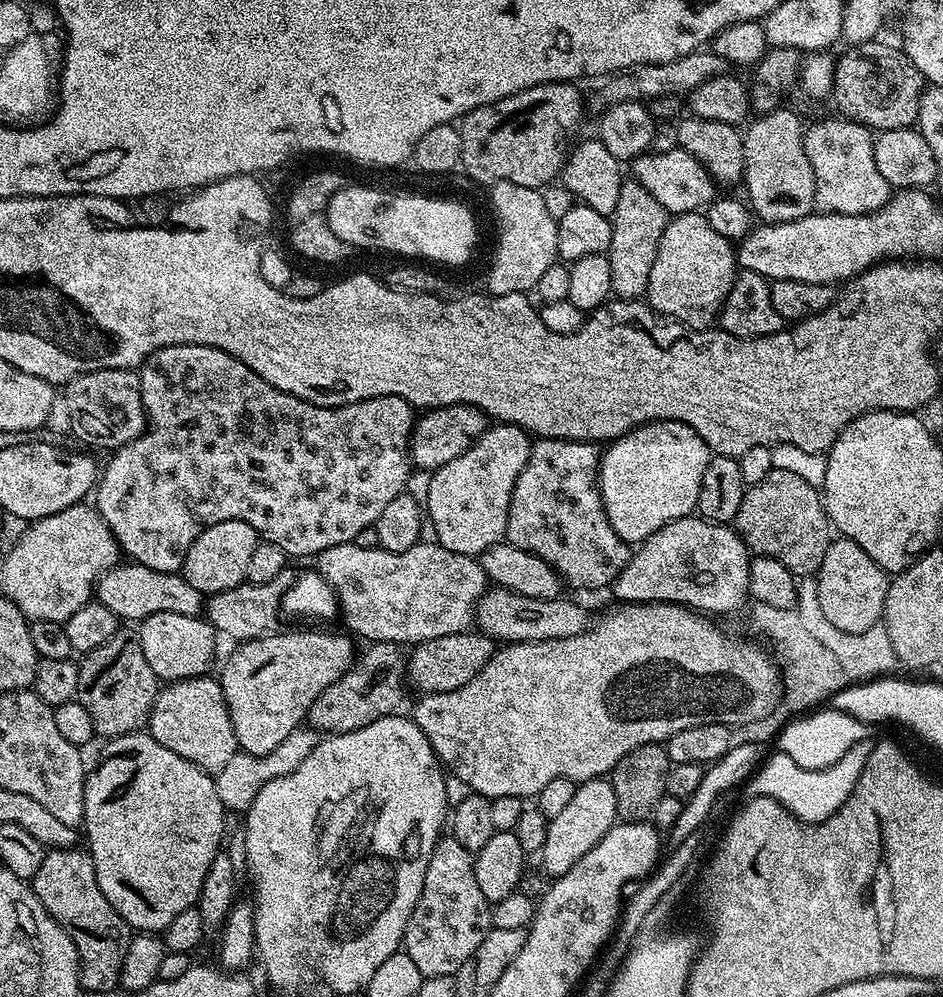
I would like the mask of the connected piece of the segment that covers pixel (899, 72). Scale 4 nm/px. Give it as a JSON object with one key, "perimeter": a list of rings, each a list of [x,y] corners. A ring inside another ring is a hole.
{"perimeter":[[[883,39],[868,40],[864,44],[853,44],[847,50],[839,54],[836,63],[836,73],[833,76],[831,99],[836,99],[836,108],[841,117],[854,120],[863,124],[869,130],[877,133],[895,128],[910,128],[916,123],[918,106],[920,105],[920,93],[926,87],[923,74],[910,62],[899,47],[891,48],[883,44]]]}

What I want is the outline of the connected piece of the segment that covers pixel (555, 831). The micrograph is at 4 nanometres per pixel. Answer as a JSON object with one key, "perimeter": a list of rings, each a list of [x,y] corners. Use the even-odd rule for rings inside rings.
{"perimeter":[[[597,778],[577,783],[574,798],[570,798],[558,818],[548,822],[546,842],[538,853],[538,860],[544,863],[549,877],[566,874],[583,856],[590,854],[590,850],[594,850],[594,846],[598,846],[598,842],[602,842],[604,835],[617,823],[616,799],[611,779]]]}

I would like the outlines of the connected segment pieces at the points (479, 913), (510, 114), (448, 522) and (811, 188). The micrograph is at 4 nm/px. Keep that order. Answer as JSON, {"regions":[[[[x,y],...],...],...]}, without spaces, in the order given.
{"regions":[[[[450,834],[445,835],[437,840],[430,854],[426,878],[422,882],[422,894],[410,914],[410,922],[404,931],[402,950],[414,962],[414,966],[418,966],[421,977],[454,977],[464,963],[475,957],[478,946],[482,946],[482,938],[486,938],[486,934],[492,929],[492,909],[490,901],[484,897],[478,886],[473,853],[468,852],[466,846],[462,846],[462,842],[458,842]]],[[[572,82],[539,84],[530,86],[518,94],[510,94],[498,102],[469,108],[459,121],[461,134],[461,158],[459,167],[472,180],[491,186],[498,182],[514,182],[518,186],[543,189],[559,177],[566,159],[565,149],[560,149],[564,136],[568,136],[580,124],[580,115],[586,112],[586,100],[579,87]]],[[[496,422],[454,462],[435,469],[428,480],[426,514],[434,522],[436,543],[454,554],[479,558],[508,534],[514,488],[532,453],[533,437],[513,424]]],[[[781,106],[775,112],[765,112],[759,118],[753,119],[747,125],[744,137],[744,174],[742,185],[748,191],[747,203],[753,213],[761,221],[769,224],[781,224],[782,222],[794,222],[803,216],[813,215],[816,208],[816,183],[814,182],[814,170],[810,164],[810,158],[806,156],[804,149],[805,121],[800,121],[792,112],[787,112],[787,107]]]]}

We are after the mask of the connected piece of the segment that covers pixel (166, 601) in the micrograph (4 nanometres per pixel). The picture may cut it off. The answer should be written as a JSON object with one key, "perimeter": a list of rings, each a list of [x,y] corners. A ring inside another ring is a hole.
{"perimeter":[[[121,562],[115,568],[101,572],[96,581],[94,596],[102,602],[102,606],[114,610],[114,614],[124,622],[139,622],[150,614],[163,612],[200,616],[206,608],[205,593],[194,590],[194,586],[190,586],[190,582],[186,582],[180,572],[150,570],[150,566],[135,562]]]}

